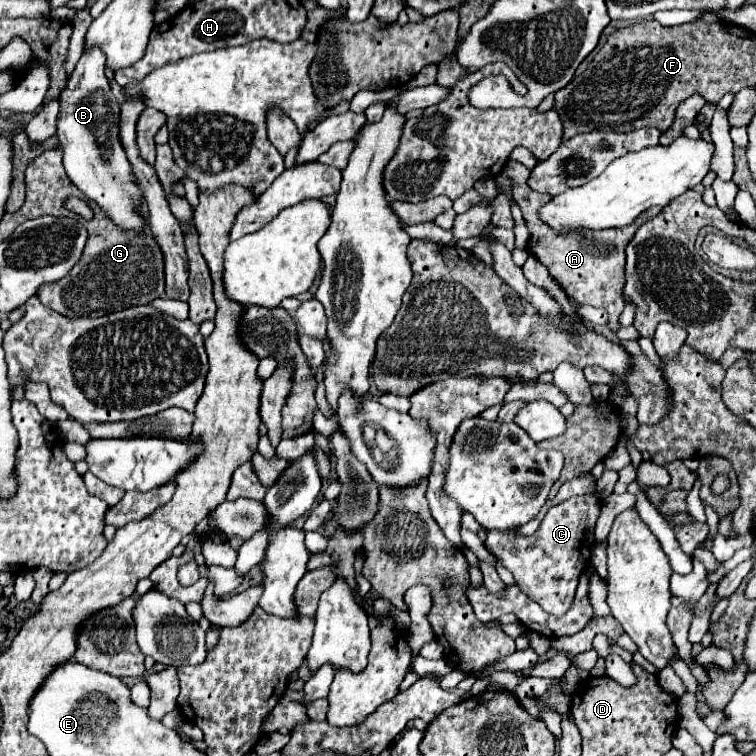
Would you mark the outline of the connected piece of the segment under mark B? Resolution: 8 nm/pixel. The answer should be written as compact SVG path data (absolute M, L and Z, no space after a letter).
M88 47L84 49L80 61L76 63L76 69L70 73L68 77L68 85L60 95L60 115L58 115L58 141L60 141L60 149L64 151L64 169L68 173L68 177L72 179L72 183L92 201L96 201L104 213L120 227L124 229L142 229L144 225L144 217L136 211L136 207L144 207L146 211L146 203L144 197L140 193L140 189L134 183L134 177L130 173L130 163L126 159L126 151L120 145L120 135L118 135L118 119L120 119L120 105L108 85L108 79L104 75L104 53L100 51L100 47Z

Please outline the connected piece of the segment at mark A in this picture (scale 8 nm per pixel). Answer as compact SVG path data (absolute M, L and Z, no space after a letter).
M508 161L504 171L512 177L514 181L514 199L520 205L528 231L530 231L530 241L528 241L528 249L532 251L532 255L548 267L550 275L562 285L562 289L566 291L566 295L578 303L578 305L592 305L592 307L604 307L610 315L610 323L616 325L618 317L624 309L624 297L622 297L622 285L624 285L624 249L628 245L628 241L634 237L636 229L646 223L652 215L648 211L644 211L644 215L640 215L640 219L636 219L636 223L624 227L624 229L612 229L612 231L588 231L588 229L580 229L580 231L572 231L572 233L564 233L558 235L554 233L548 225L544 225L538 217L538 209L548 203L550 195L544 193L536 193L526 185L526 179L530 175L528 167L524 167L518 161Z

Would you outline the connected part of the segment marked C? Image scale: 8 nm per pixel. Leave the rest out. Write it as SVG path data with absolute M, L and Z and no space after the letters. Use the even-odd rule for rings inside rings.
M588 493L582 497L570 497L560 505L554 505L540 523L540 529L530 537L516 535L516 529L488 531L486 545L498 555L504 567L514 575L516 585L530 595L546 613L564 615L574 601L578 577L590 565L594 545L594 525L600 515L600 501Z

